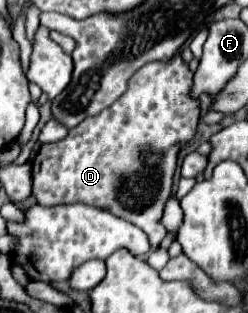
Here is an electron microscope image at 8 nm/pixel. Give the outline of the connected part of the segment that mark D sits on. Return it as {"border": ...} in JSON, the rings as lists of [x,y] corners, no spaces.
{"border":[[[175,56],[171,62],[145,64],[131,78],[129,90],[111,108],[79,122],[79,126],[69,130],[67,138],[41,146],[39,154],[33,160],[31,194],[43,206],[83,202],[97,208],[105,208],[111,214],[139,226],[147,234],[151,248],[155,250],[167,234],[161,222],[161,214],[165,200],[171,196],[177,152],[185,142],[193,138],[199,122],[199,100],[193,100],[189,96],[191,84],[193,72],[181,60],[181,56]]]}

